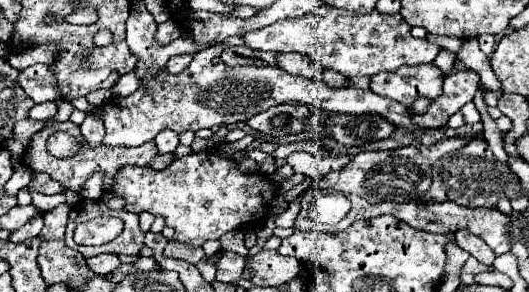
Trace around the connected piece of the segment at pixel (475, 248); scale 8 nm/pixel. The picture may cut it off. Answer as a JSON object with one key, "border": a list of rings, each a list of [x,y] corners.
{"border":[[[460,229],[456,233],[456,243],[484,265],[492,265],[496,259],[496,253],[480,237],[474,237],[468,229]]]}

